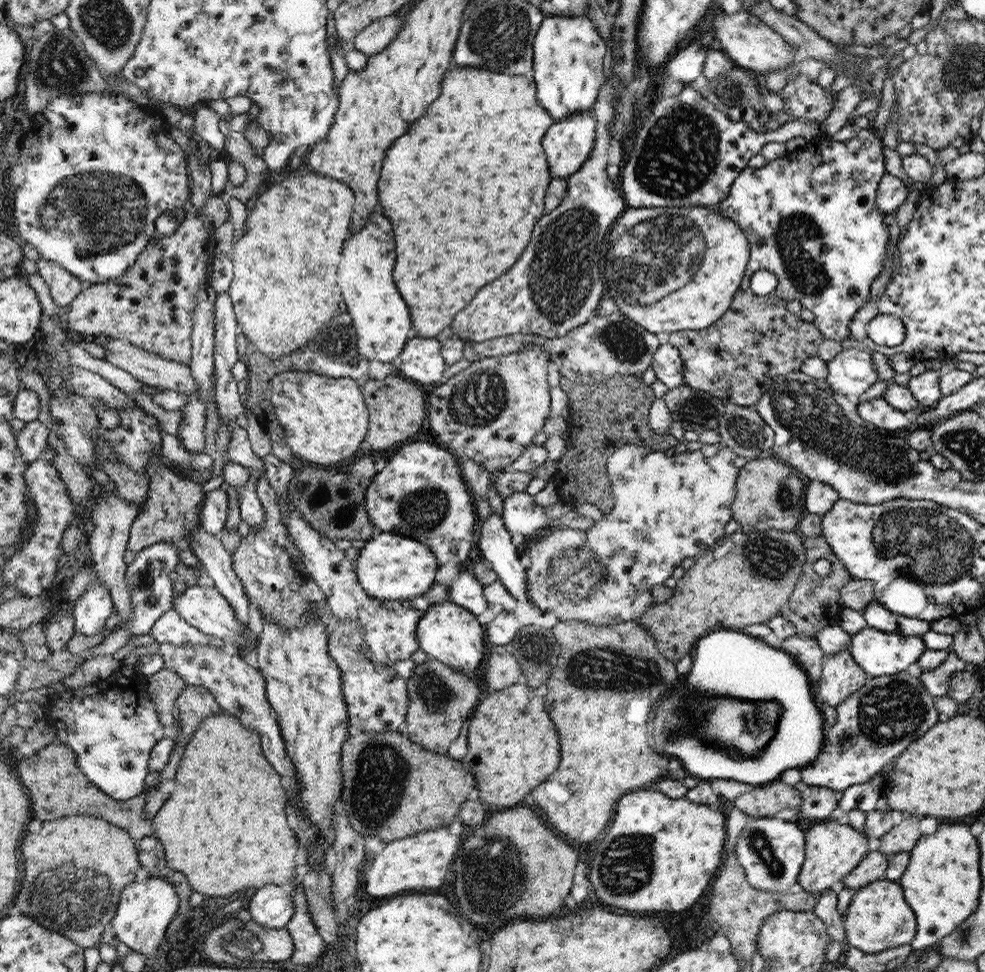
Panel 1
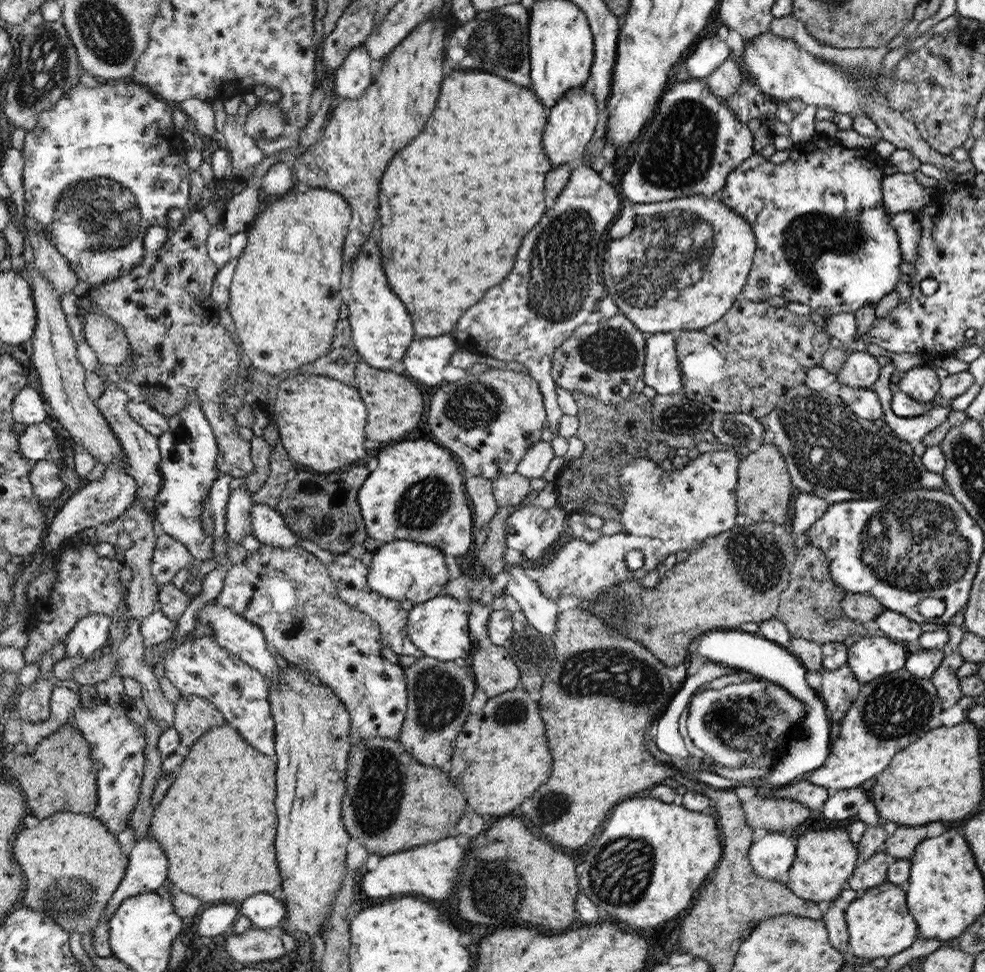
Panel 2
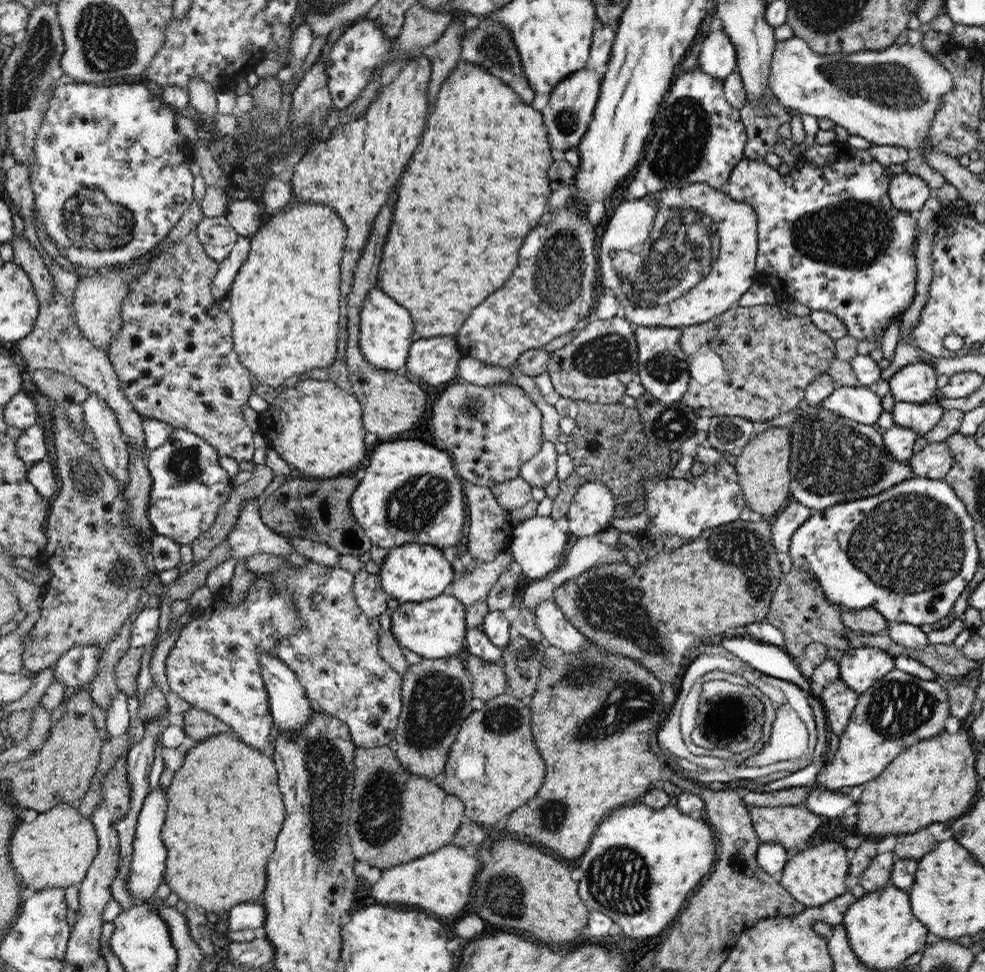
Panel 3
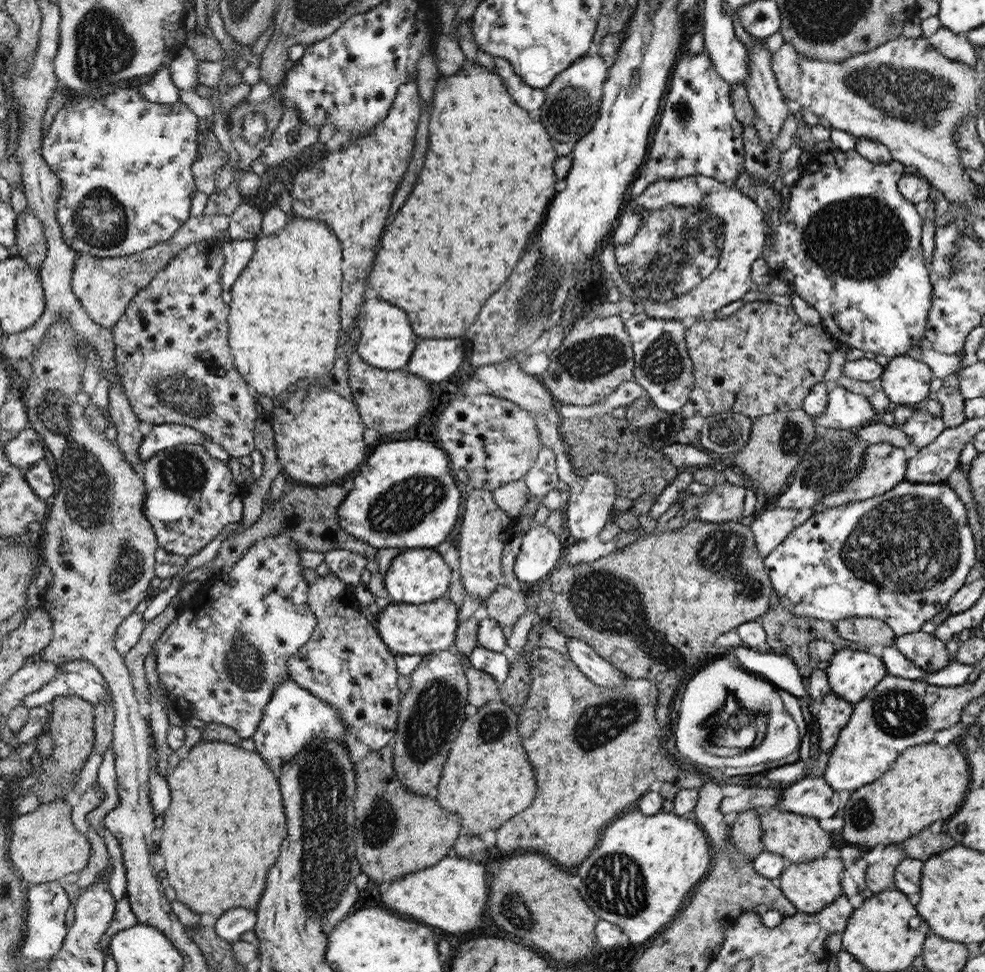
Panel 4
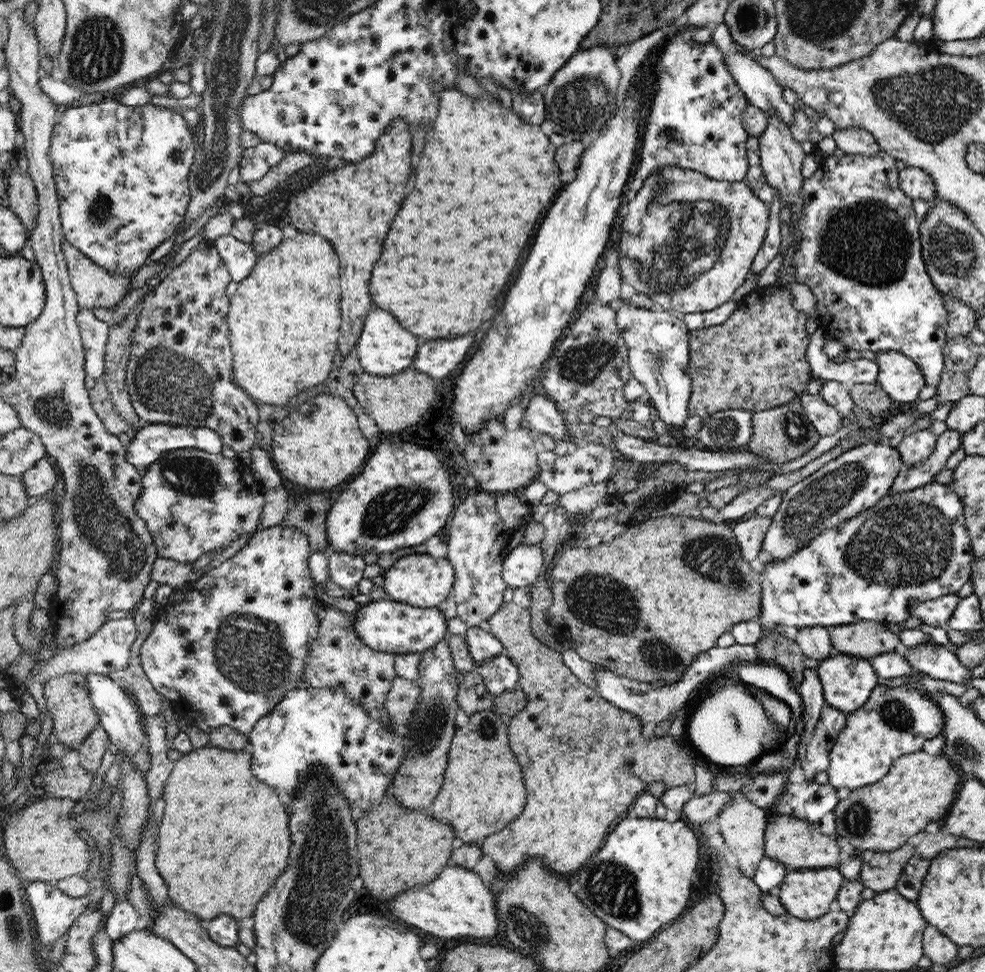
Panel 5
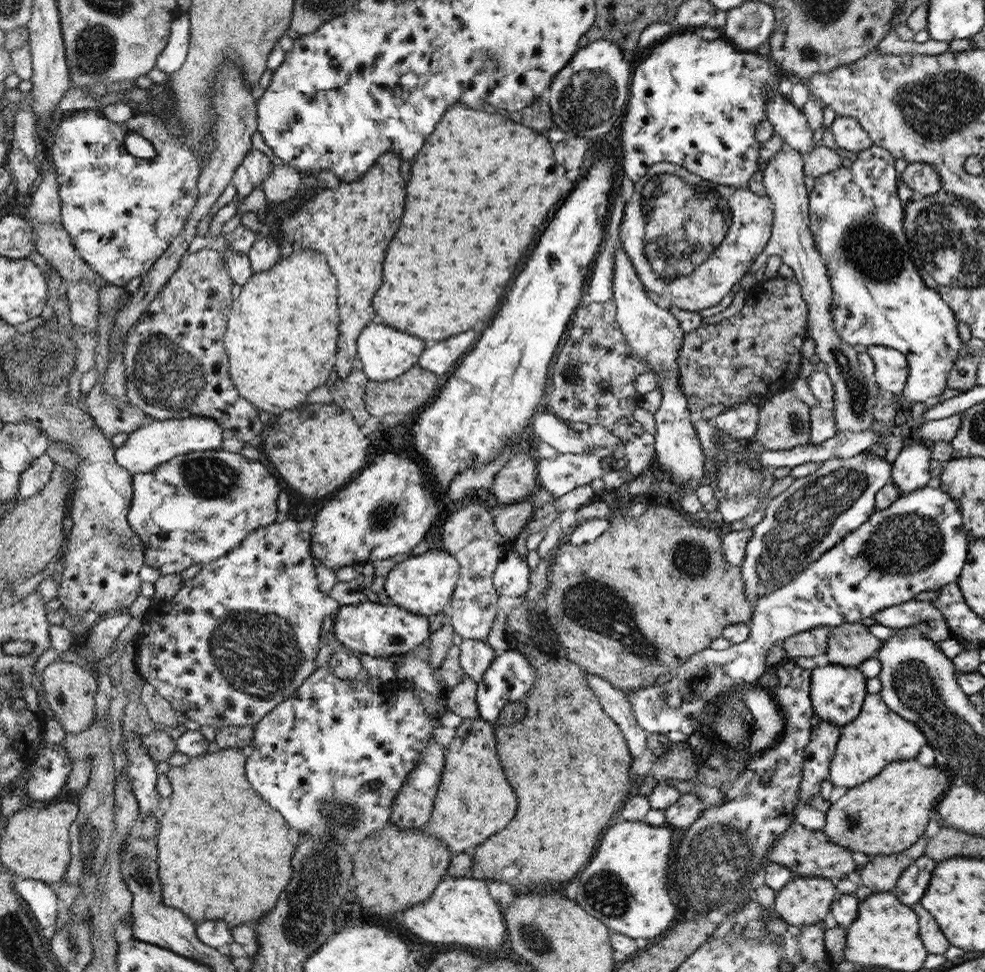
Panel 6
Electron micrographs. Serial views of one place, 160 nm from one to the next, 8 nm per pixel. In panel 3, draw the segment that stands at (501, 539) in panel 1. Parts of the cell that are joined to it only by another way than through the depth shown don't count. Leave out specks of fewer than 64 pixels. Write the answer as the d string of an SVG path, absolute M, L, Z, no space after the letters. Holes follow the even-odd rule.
M554 600L536 605L533 614L547 645L576 653L589 644L587 638L575 626L572 626L564 613L556 607Z

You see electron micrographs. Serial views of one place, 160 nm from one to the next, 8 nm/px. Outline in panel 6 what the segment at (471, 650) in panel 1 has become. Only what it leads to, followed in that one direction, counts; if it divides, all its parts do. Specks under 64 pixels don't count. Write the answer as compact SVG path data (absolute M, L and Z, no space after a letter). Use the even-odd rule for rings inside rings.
M368 600L360 605L342 605L334 613L331 630L335 639L352 652L390 658L411 651L432 634L428 616L412 614L393 604L385 606Z

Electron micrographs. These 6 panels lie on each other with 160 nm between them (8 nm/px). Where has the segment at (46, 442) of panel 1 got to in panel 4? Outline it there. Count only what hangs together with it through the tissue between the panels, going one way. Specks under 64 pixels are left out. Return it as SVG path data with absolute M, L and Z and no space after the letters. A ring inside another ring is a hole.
M30 426L5 444L8 459L24 472L30 471L46 458L43 440L42 435Z

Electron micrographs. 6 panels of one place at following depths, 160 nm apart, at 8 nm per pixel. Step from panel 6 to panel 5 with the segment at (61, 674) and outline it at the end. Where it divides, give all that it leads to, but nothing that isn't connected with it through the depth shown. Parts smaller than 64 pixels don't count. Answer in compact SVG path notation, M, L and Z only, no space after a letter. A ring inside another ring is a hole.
M80 673L63 674L44 684L44 689L56 738L60 743L80 749L96 730L96 726L101 724L101 714L91 695L87 676Z

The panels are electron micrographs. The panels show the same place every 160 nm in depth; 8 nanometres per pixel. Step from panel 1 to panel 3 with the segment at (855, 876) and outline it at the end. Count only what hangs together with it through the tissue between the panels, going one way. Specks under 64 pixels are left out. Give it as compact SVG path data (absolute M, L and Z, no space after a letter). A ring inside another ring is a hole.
M893 852L877 854L871 860L868 868L854 882L860 884L868 893L888 887L891 883L892 870L896 860L897 857Z

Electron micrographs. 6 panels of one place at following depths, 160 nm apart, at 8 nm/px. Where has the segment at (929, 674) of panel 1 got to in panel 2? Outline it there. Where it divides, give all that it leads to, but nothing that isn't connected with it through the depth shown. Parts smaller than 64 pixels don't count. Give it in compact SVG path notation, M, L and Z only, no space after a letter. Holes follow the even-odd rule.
M948 623L946 627L949 632L949 644L943 648L945 657L942 664L934 671L931 681L934 686L937 686L943 706L949 709L956 706L963 695L959 688L959 679L956 677L956 671L965 661L957 648L966 630L952 623Z

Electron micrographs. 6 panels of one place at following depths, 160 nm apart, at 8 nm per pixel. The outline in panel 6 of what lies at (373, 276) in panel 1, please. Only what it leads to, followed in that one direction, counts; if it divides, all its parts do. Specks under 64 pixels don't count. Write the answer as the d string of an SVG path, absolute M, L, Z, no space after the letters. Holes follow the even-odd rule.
M371 322L362 330L357 340L357 363L370 381L386 382L401 377L418 364L422 353L424 342L420 338L406 332L398 332L390 326L384 326L382 322L380 324Z

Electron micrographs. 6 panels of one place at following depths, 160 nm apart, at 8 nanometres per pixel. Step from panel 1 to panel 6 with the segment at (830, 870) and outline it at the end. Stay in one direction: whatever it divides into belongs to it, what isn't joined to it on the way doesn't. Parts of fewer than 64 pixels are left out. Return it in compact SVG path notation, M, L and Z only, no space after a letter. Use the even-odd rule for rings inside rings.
M794 876L775 895L774 916L793 926L823 922L836 900L834 882L825 877Z

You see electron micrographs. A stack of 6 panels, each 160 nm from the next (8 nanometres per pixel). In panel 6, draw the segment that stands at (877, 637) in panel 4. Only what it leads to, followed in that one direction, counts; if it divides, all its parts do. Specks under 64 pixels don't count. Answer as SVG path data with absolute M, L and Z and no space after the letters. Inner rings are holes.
M860 623L833 627L825 652L829 664L857 667L874 657L883 642L868 631L869 627Z

